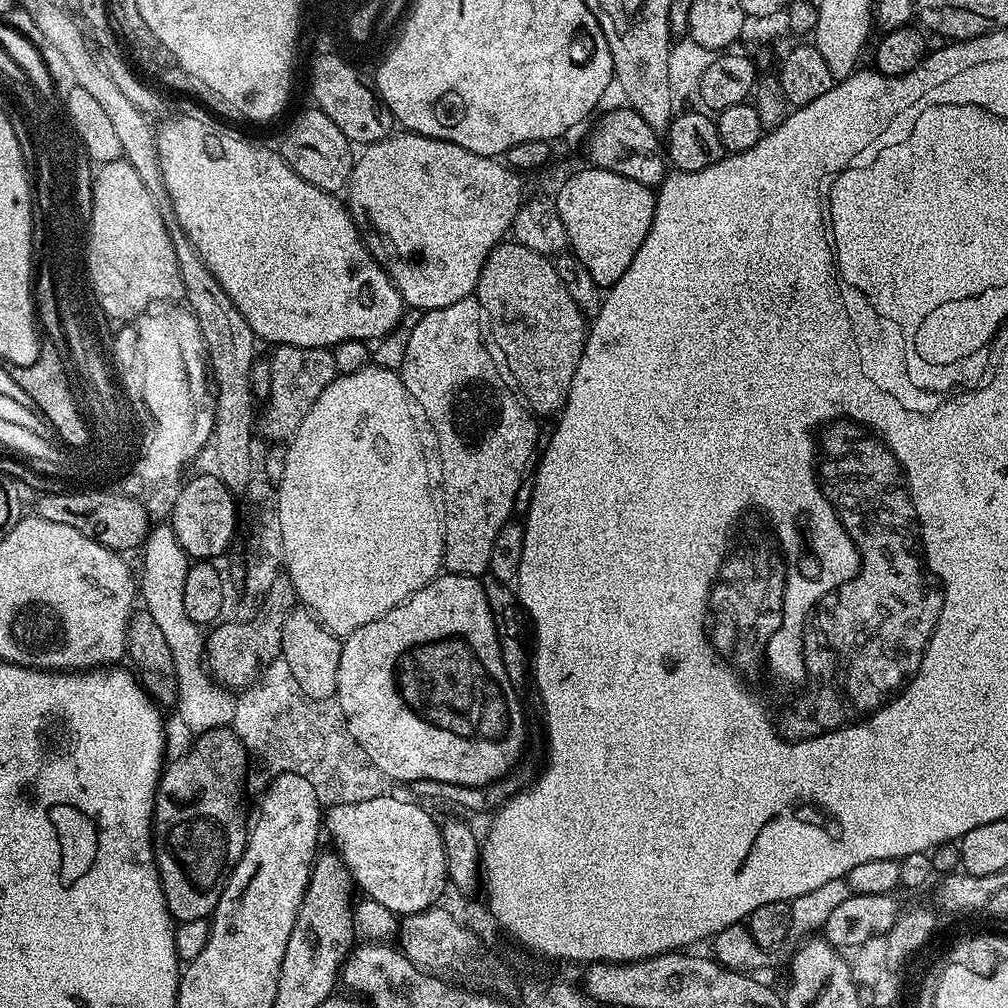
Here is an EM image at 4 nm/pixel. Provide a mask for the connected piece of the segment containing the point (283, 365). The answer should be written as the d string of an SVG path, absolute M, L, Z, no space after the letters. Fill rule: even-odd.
M281 344L273 352L276 353L271 353L270 356L273 366L272 394L258 416L259 435L261 432L262 435L269 436L268 440L272 442L277 441L279 436L271 428L280 428L286 435L296 431L298 426L302 426L302 418L310 414L310 406L318 402L318 394L322 394L322 390L326 390L326 386L330 386L330 382L338 375L329 349Z

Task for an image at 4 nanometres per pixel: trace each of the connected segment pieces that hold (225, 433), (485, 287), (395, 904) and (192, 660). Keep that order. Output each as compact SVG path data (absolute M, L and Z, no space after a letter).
M179 226L171 229L174 254L178 258L178 270L182 274L184 287L183 299L192 309L201 330L207 352L207 367L219 377L214 386L215 416L210 448L216 451L216 467L220 480L233 494L247 493L249 484L254 479L252 473L252 432L254 436L254 421L258 416L258 408L250 386L251 364L258 357L258 341L246 318L230 302L230 294L222 288L218 278L202 262L194 242L184 235Z
M517 242L508 243L497 244L486 258L474 295L480 303L481 313L486 317L487 327L488 324L492 327L491 343L494 348L496 343L495 351L500 351L504 355L503 367L506 372L508 367L507 375L515 391L537 417L555 417L564 410L570 386L574 382L574 370L578 370L578 362L584 353L586 317L583 310L574 302L574 298L570 298L570 290L562 286L562 278L558 278L556 265L549 257Z
M385 794L369 801L354 802L352 805L334 805L326 812L326 832L338 847L338 855L352 875L355 887L374 902L380 902L403 918L433 907L449 883L446 854L442 846L440 824L415 799L399 798Z
M185 600L180 608L160 608L160 620L154 620L161 628L161 633L173 655L174 670L178 676L178 694L174 710L178 712L181 722L195 734L211 732L214 729L227 727L233 718L233 695L219 686L210 676L205 666L205 633L198 625L190 621L185 612Z

